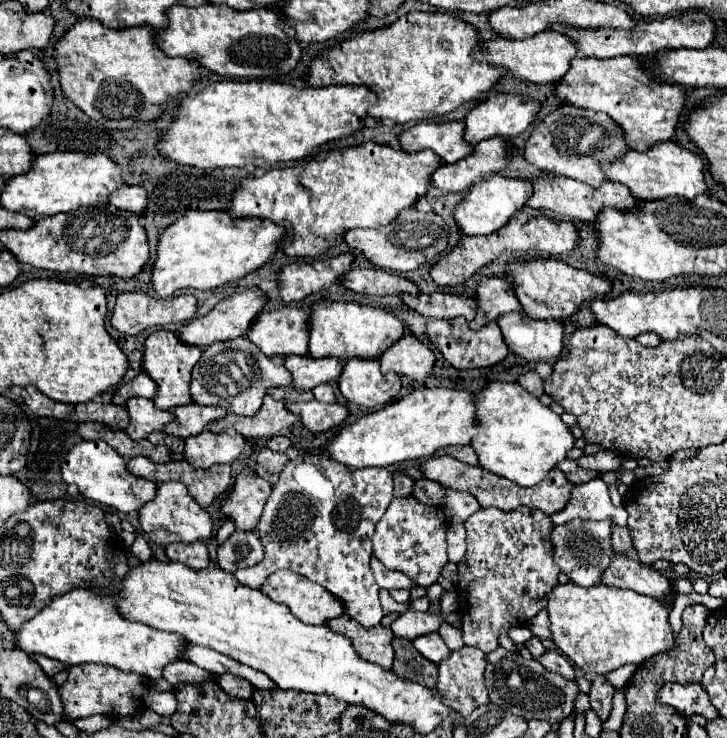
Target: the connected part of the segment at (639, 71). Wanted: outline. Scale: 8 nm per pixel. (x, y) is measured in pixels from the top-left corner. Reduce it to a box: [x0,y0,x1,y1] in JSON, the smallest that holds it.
[554,57,684,151]

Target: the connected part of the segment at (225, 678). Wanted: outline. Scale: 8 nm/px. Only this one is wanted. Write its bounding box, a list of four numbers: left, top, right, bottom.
[218,673,254,699]

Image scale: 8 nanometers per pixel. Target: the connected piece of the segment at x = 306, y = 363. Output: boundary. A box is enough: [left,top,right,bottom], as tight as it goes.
[284,355,342,391]

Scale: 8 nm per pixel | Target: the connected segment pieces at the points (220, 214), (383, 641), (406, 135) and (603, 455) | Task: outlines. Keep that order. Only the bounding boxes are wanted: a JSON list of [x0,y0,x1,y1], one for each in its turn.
[[152,211,284,299],[326,615,394,669],[398,121,474,163],[576,451,622,471]]

